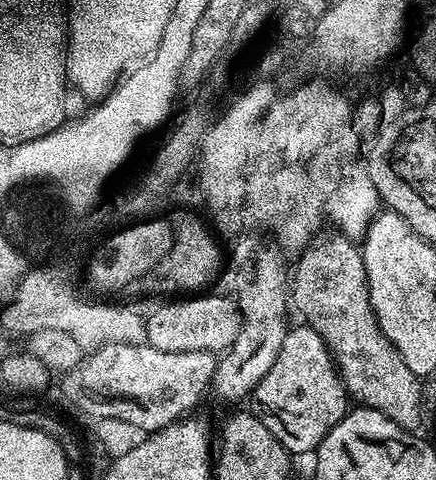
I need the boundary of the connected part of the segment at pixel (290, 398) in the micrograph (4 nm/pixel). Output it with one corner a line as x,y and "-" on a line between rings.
307,325
300,326
290,330
275,365
271,365
271,373
259,381
251,396
252,402
257,402
255,411
263,425
294,456
316,452
323,437
339,425
351,407
351,396
323,337

